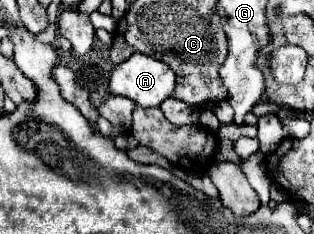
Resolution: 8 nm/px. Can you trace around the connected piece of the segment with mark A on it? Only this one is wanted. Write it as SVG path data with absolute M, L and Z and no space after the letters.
M143 53L131 55L111 71L109 95L129 97L139 107L159 107L175 89L175 73Z

